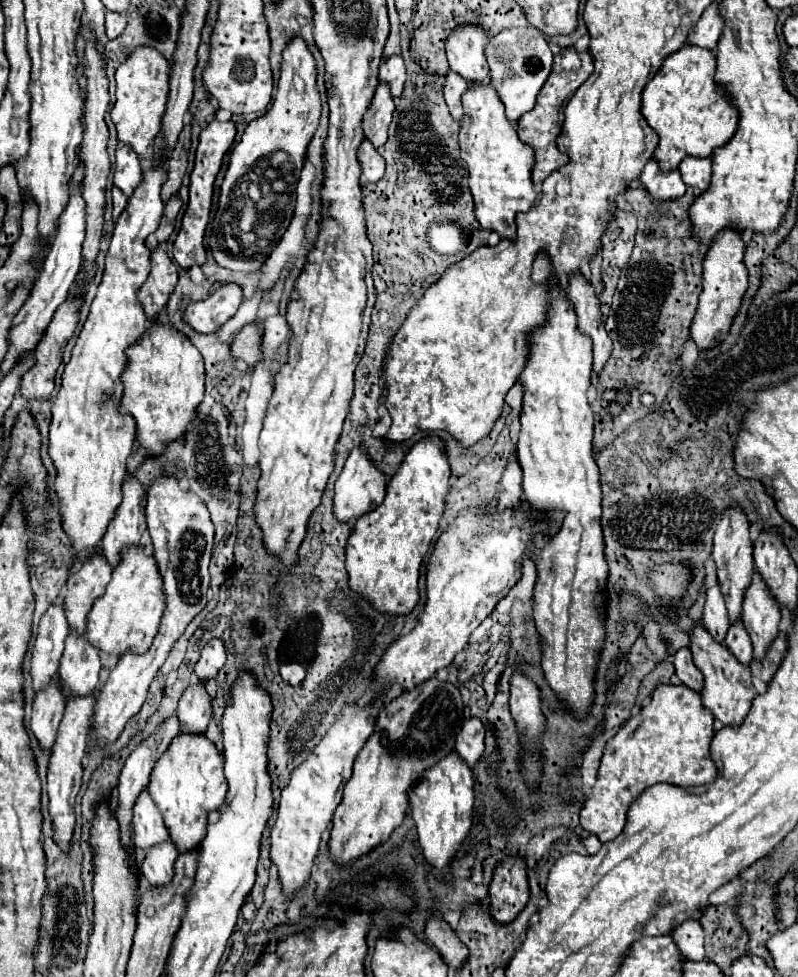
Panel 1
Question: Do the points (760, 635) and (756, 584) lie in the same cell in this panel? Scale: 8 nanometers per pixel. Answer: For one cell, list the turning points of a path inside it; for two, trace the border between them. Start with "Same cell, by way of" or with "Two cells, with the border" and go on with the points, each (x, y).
Same cell, by way of (749, 607)

